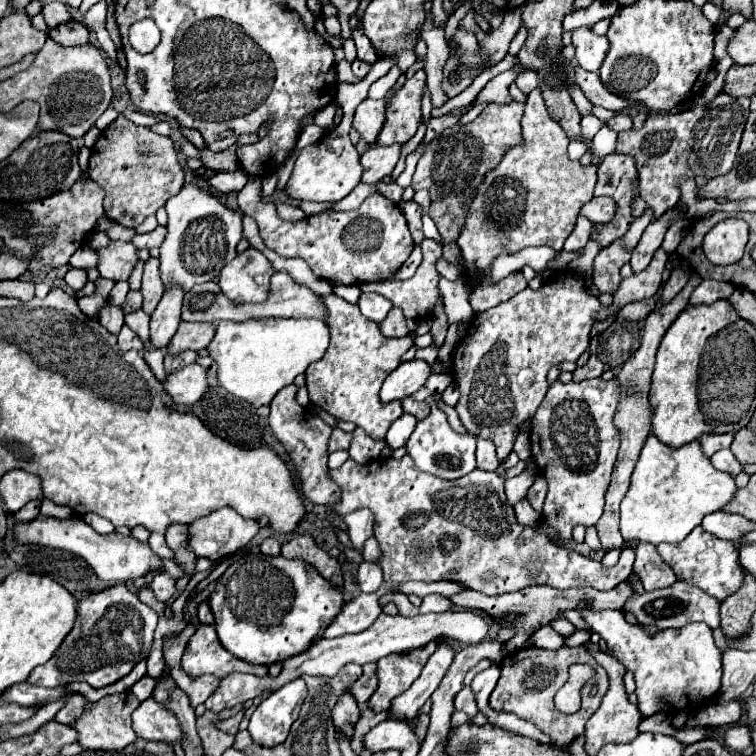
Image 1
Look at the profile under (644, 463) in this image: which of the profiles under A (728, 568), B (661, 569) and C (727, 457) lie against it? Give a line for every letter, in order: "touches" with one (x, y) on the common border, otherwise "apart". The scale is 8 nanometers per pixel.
A: touches (678, 541)
B: touches (648, 543)
C: touches (719, 469)

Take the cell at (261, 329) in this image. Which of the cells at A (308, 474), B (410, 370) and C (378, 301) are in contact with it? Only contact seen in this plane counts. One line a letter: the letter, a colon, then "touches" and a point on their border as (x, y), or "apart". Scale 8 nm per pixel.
A: touches (279, 391)
B: apart
C: apart

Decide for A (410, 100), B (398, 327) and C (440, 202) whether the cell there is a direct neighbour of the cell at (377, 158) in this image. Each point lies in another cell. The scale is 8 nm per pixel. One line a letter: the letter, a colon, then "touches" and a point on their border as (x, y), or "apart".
A: touches (388, 145)
B: apart
C: apart

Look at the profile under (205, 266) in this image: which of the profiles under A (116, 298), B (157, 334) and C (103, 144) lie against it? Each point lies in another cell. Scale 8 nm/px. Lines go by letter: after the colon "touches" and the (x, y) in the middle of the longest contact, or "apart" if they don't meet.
A: apart
B: touches (176, 285)
C: touches (174, 195)

